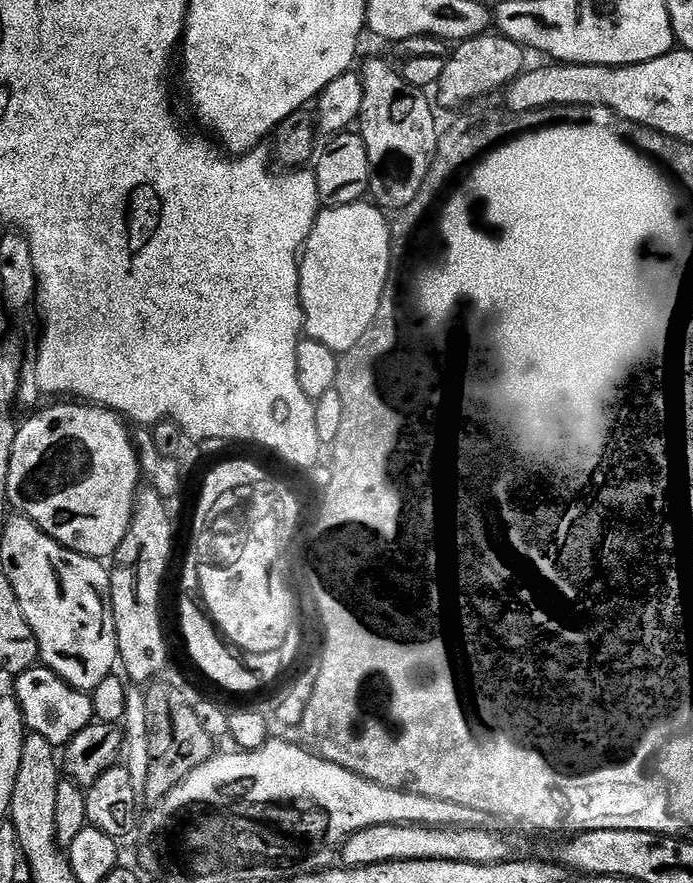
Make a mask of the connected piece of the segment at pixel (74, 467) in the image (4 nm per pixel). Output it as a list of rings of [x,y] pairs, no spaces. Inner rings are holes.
[[[56,402],[53,408],[44,408],[37,416],[32,416],[28,421],[21,423],[16,430],[14,450],[10,454],[10,474],[6,478],[8,503],[19,515],[29,516],[42,531],[50,538],[54,538],[62,546],[74,550],[83,556],[89,556],[101,562],[115,557],[118,546],[126,538],[126,530],[130,530],[132,515],[136,512],[136,497],[142,488],[142,473],[139,466],[139,454],[133,444],[133,433],[129,425],[111,408],[93,406],[87,402]]]

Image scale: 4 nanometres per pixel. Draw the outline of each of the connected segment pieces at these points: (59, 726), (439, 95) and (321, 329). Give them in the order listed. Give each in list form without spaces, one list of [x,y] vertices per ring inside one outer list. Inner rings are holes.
[[[37,666],[15,677],[14,695],[24,715],[24,726],[29,733],[46,738],[53,746],[67,746],[86,726],[94,723],[92,698],[87,691],[70,686],[56,672]]]
[[[487,32],[472,40],[461,41],[445,59],[442,77],[434,89],[437,107],[452,110],[498,89],[501,91],[525,71],[525,55],[523,45],[497,32]]]
[[[372,202],[325,207],[316,217],[316,224],[300,258],[300,301],[304,311],[304,332],[307,339],[322,342],[330,350],[343,354],[351,350],[358,338],[374,322],[382,302],[391,264],[391,227],[387,215]]]

